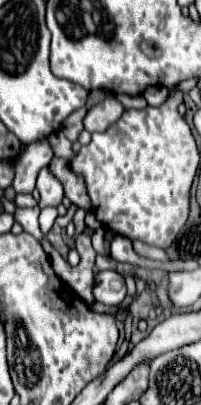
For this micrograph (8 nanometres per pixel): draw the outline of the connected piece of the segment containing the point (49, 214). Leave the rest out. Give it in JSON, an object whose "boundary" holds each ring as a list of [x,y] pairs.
{"boundary":[[[46,207],[44,210],[41,210],[39,215],[40,229],[50,230],[57,216],[58,216],[58,212],[57,209],[54,207]]]}

